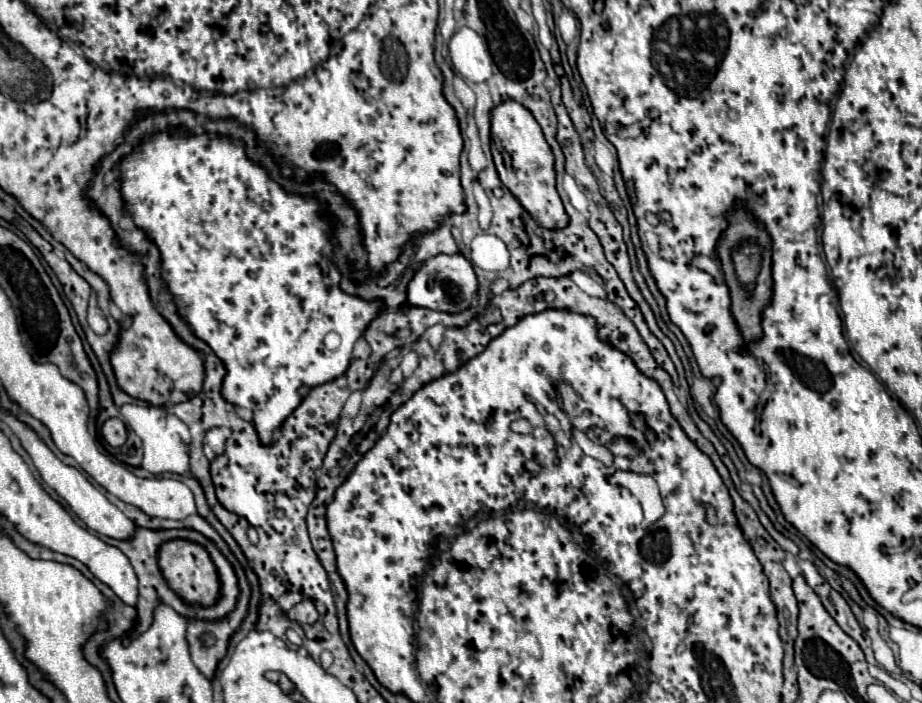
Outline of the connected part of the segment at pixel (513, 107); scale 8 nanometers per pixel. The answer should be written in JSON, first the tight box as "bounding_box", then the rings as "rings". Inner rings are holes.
{"bounding_box":[492,101,568,231],"rings":[[[504,101],[492,111],[492,155],[494,155],[494,163],[496,163],[496,169],[498,169],[502,183],[510,189],[510,193],[520,201],[520,205],[528,211],[528,215],[542,229],[558,231],[558,229],[564,229],[568,225],[568,215],[566,215],[564,205],[560,201],[560,195],[556,191],[556,171],[554,171],[552,149],[544,141],[542,129],[536,123],[536,119],[532,117],[532,113],[528,113],[528,109],[524,109],[516,101]]]}

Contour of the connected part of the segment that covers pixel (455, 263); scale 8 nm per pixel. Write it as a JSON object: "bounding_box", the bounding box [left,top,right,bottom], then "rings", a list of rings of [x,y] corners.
{"bounding_box":[408,255,478,313],"rings":[[[436,255],[426,261],[408,285],[408,303],[416,307],[426,307],[444,313],[462,313],[470,307],[472,297],[478,291],[478,279],[472,263],[464,255]]]}

